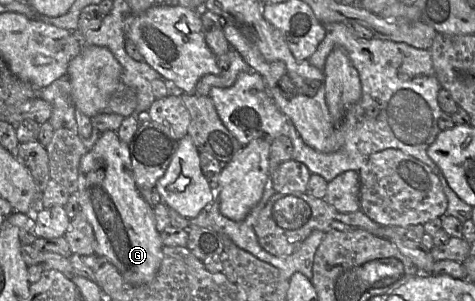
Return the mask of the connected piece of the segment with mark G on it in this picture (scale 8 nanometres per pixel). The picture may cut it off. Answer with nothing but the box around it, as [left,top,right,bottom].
[77,131,163,285]

